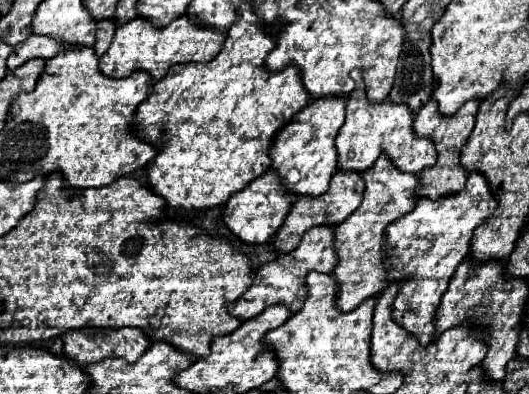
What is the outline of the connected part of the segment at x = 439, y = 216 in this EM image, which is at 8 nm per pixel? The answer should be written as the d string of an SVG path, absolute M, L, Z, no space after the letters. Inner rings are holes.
M473 171L469 173L467 185L461 193L439 197L437 201L423 197L419 199L417 209L387 227L387 237L391 237L393 245L391 253L395 253L395 261L399 261L399 273L395 273L391 281L413 275L413 279L403 283L397 301L393 301L393 319L417 335L423 345L435 337L435 317L441 297L447 291L449 279L457 265L471 249L473 231L485 223L497 211L497 207L499 201L495 199L487 177L483 177L479 171Z

